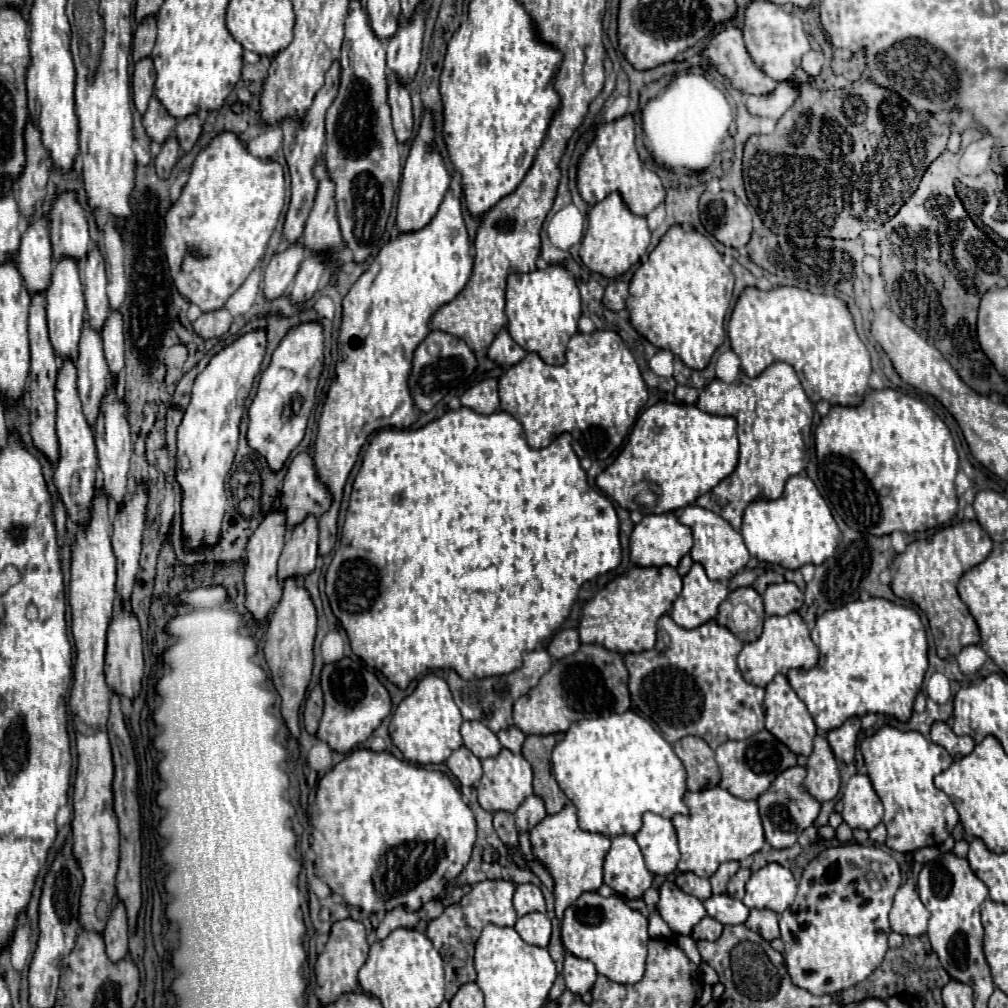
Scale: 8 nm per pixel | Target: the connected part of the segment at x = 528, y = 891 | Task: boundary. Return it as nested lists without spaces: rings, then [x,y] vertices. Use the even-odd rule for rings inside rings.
[[[518,884],[514,892],[514,910],[518,916],[530,912],[546,912],[546,904],[540,888],[534,884]]]

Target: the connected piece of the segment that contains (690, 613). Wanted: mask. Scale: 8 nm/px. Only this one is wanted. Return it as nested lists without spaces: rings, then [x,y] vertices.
[[[694,564],[684,576],[684,588],[676,598],[670,616],[672,620],[686,628],[698,628],[716,618],[720,602],[728,596],[728,588],[722,582],[710,580],[702,564]]]

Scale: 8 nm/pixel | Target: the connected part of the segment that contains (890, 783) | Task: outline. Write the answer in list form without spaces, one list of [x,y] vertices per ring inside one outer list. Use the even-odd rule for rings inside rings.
[[[884,726],[860,744],[870,782],[884,804],[888,828],[886,846],[896,852],[914,852],[924,846],[940,846],[958,824],[958,812],[950,798],[934,786],[934,776],[952,764],[946,748],[932,744],[920,732],[900,732]]]

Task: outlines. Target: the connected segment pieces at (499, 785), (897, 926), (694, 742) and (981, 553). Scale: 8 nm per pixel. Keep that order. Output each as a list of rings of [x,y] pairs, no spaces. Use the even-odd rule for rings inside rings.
[[[502,750],[498,756],[494,758],[486,758],[482,760],[482,780],[478,786],[478,802],[484,810],[488,812],[510,812],[514,814],[518,810],[518,806],[532,796],[532,768],[530,764],[524,760],[522,754],[512,754],[510,750]]]
[[[906,882],[898,888],[892,910],[890,910],[890,928],[902,936],[922,936],[926,932],[930,912],[918,898],[918,892],[912,882]]]
[[[684,736],[674,744],[674,752],[688,772],[690,792],[700,792],[718,786],[720,772],[714,760],[714,750],[702,738]]]
[[[960,522],[948,526],[934,534],[932,540],[918,540],[908,544],[904,554],[898,554],[890,566],[892,572],[892,592],[908,602],[914,602],[920,610],[924,610],[930,630],[936,642],[936,652],[940,658],[958,656],[964,646],[980,644],[980,632],[976,620],[968,612],[966,604],[958,596],[958,580],[972,566],[980,564],[992,550],[992,540],[980,528],[978,522]]]

